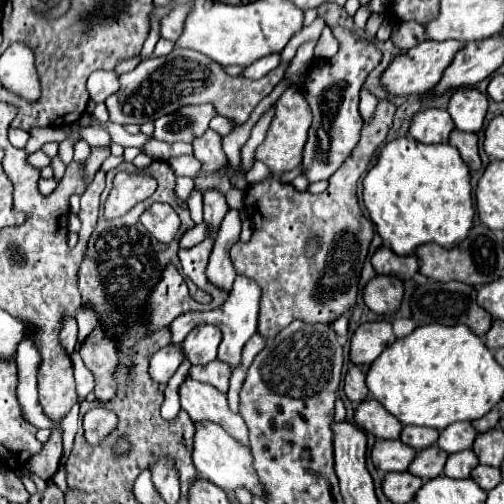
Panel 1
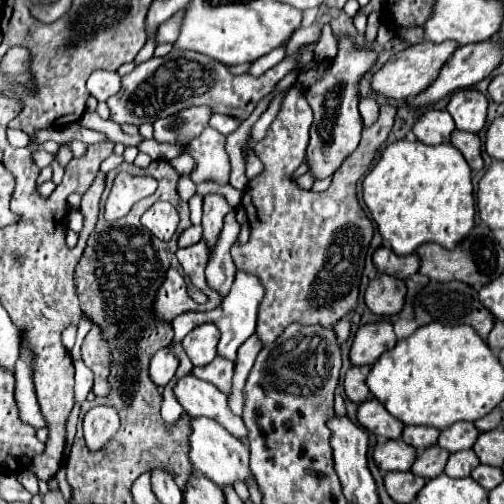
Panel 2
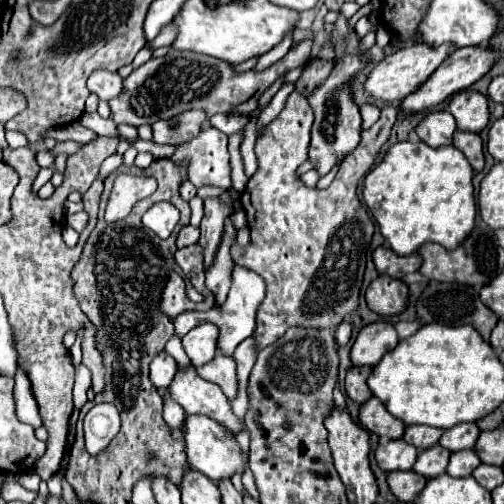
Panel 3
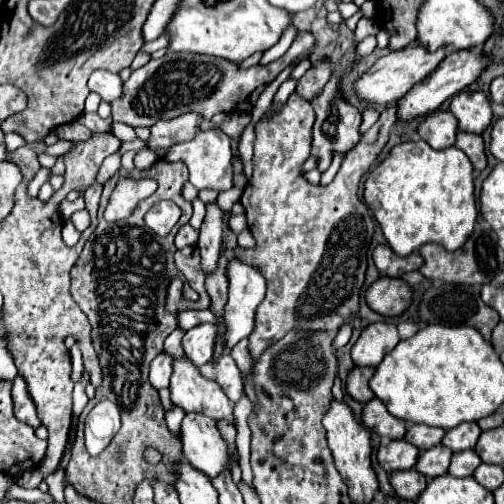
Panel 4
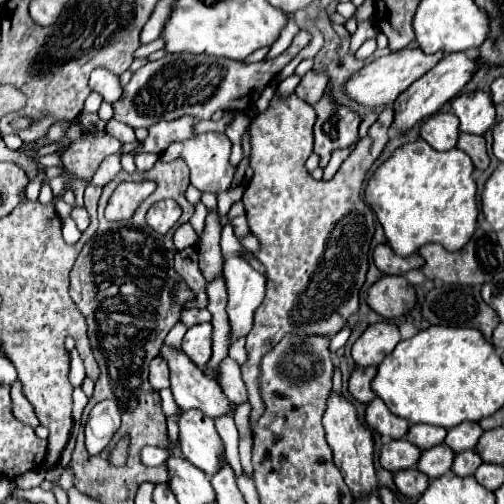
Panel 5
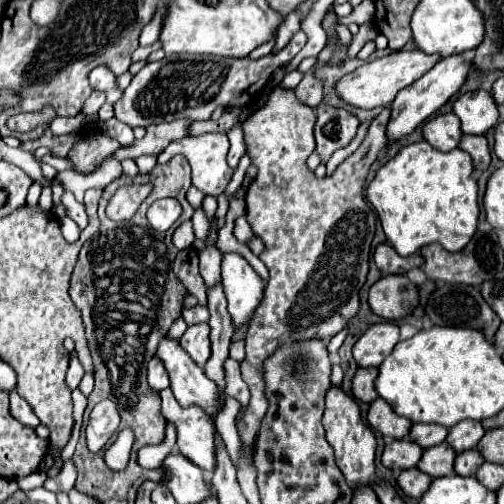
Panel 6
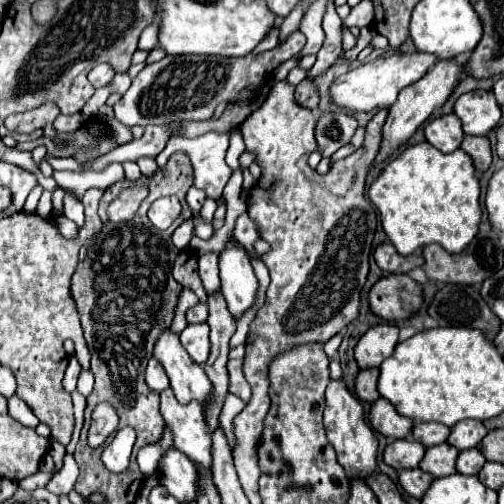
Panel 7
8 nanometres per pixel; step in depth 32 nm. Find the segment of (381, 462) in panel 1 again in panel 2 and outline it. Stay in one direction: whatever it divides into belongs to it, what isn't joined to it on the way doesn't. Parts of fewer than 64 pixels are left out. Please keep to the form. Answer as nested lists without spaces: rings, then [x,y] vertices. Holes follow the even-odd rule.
[[[386,440],[382,444],[376,444],[372,458],[382,472],[410,470],[412,462],[416,460],[416,450],[404,444],[404,440]]]

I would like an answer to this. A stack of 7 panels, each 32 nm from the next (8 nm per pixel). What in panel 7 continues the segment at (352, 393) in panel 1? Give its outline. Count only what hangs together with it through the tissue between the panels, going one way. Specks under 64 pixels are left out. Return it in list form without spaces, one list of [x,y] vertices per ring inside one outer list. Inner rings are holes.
[[[366,368],[360,370],[356,376],[356,384],[354,384],[354,392],[360,400],[366,402],[374,402],[380,398],[380,394],[376,392],[376,380],[378,380],[378,368]]]

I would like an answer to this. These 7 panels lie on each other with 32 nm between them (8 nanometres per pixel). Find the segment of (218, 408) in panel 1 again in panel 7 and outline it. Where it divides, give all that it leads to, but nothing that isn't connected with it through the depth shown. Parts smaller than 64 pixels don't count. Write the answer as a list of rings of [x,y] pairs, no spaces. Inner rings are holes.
[[[172,330],[164,332],[156,342],[154,358],[160,360],[160,364],[164,366],[170,378],[170,388],[180,404],[196,400],[206,406],[210,402],[212,382],[208,380],[204,368],[188,356]]]

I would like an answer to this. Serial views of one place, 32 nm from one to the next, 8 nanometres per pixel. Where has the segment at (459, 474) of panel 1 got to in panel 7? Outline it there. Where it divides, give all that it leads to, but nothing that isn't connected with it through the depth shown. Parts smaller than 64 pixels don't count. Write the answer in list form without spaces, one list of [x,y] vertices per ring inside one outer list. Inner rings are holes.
[[[470,448],[470,450],[464,450],[458,454],[458,460],[456,460],[456,472],[460,474],[478,474],[478,470],[484,466],[486,458],[482,456],[482,452],[478,448]]]

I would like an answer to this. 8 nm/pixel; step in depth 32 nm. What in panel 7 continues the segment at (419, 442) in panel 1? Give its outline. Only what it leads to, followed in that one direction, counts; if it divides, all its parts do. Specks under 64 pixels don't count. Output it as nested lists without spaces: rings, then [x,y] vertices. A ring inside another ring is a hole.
[[[420,422],[420,424],[414,424],[414,428],[412,428],[412,438],[418,440],[420,444],[424,444],[424,446],[428,448],[428,446],[436,446],[436,444],[440,444],[440,442],[446,442],[448,432],[450,432],[450,428],[444,426],[444,424]]]

